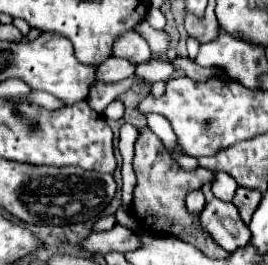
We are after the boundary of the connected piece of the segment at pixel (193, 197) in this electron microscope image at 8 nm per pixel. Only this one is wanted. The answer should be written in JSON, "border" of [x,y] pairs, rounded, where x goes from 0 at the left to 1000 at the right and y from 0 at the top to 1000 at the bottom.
{"border":[[[724,713],[701,728],[701,743],[690,755],[694,781],[709,781],[716,804],[746,804],[754,781],[765,777],[765,743],[754,728],[754,713]]]}

